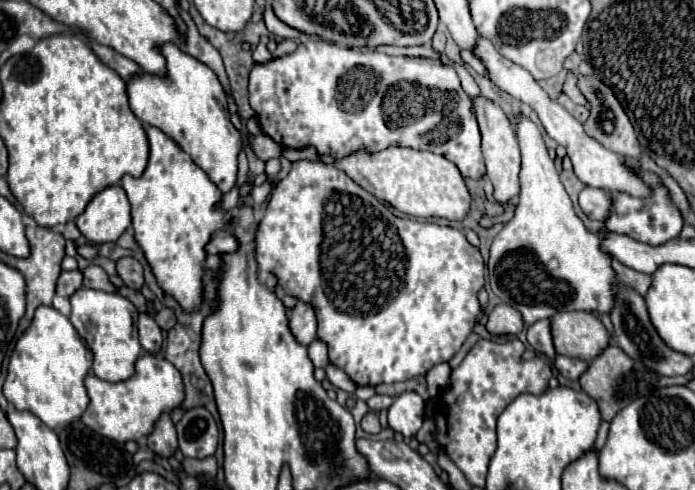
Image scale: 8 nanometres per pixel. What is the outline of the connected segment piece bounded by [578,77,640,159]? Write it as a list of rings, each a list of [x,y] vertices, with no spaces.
[[[580,77],[578,79],[578,89],[584,95],[584,99],[590,101],[590,115],[584,123],[584,131],[594,137],[600,145],[604,145],[606,149],[626,155],[630,159],[640,159],[640,143],[636,139],[634,127],[626,115],[626,111],[620,107],[620,101],[616,99],[616,95],[612,93],[612,89],[608,85],[604,85],[600,79],[596,77]]]

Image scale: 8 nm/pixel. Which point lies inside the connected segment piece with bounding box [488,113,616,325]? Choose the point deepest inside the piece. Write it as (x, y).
(544, 260)

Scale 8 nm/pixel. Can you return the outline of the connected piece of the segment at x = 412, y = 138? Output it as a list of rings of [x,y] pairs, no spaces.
[[[308,39],[290,55],[254,65],[248,89],[250,105],[256,111],[262,131],[282,147],[302,149],[314,145],[318,153],[342,159],[358,149],[374,153],[398,145],[426,149],[446,157],[458,167],[464,179],[482,179],[486,175],[472,101],[460,87],[456,71],[440,61],[426,57],[392,57],[378,51],[362,53],[326,41]]]

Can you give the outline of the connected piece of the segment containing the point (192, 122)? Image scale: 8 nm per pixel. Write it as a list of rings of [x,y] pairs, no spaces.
[[[164,43],[158,51],[166,59],[166,73],[152,75],[140,71],[140,75],[132,75],[126,83],[130,109],[144,125],[158,127],[170,135],[208,173],[216,187],[226,193],[236,183],[238,153],[246,147],[242,133],[230,123],[226,93],[216,73],[206,63],[182,51],[178,43]]]

